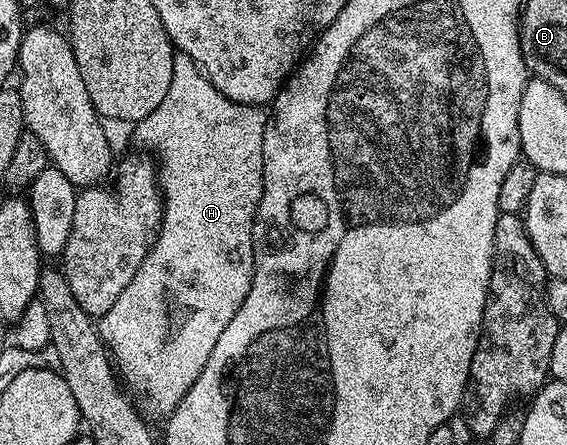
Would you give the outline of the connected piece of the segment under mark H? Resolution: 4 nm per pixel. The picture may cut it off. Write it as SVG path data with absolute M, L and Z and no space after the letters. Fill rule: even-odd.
M178 52L173 61L173 81L169 81L169 93L165 93L161 105L157 105L157 109L153 109L153 113L149 113L149 117L134 124L136 145L143 150L143 153L150 153L157 164L159 193L163 196L163 220L159 223L159 229L153 236L153 242L145 261L137 269L133 281L129 281L129 285L125 285L121 297L117 297L117 301L113 301L113 309L98 316L97 326L99 335L103 339L103 345L111 356L111 362L118 378L128 388L131 386L143 398L144 408L142 407L142 410L144 412L152 411L155 415L166 417L175 410L175 406L183 399L183 394L193 385L193 381L197 381L201 369L205 369L205 361L209 361L209 353L213 353L213 345L217 345L221 333L225 333L225 325L229 325L229 321L233 321L233 313L237 313L237 309L241 309L241 301L245 301L245 297L249 297L249 289L253 285L253 273L255 272L253 225L259 202L263 196L263 142L265 141L268 118L268 112L262 106L253 103L238 103L222 95L211 84L210 79L203 74L203 70L187 54Z

